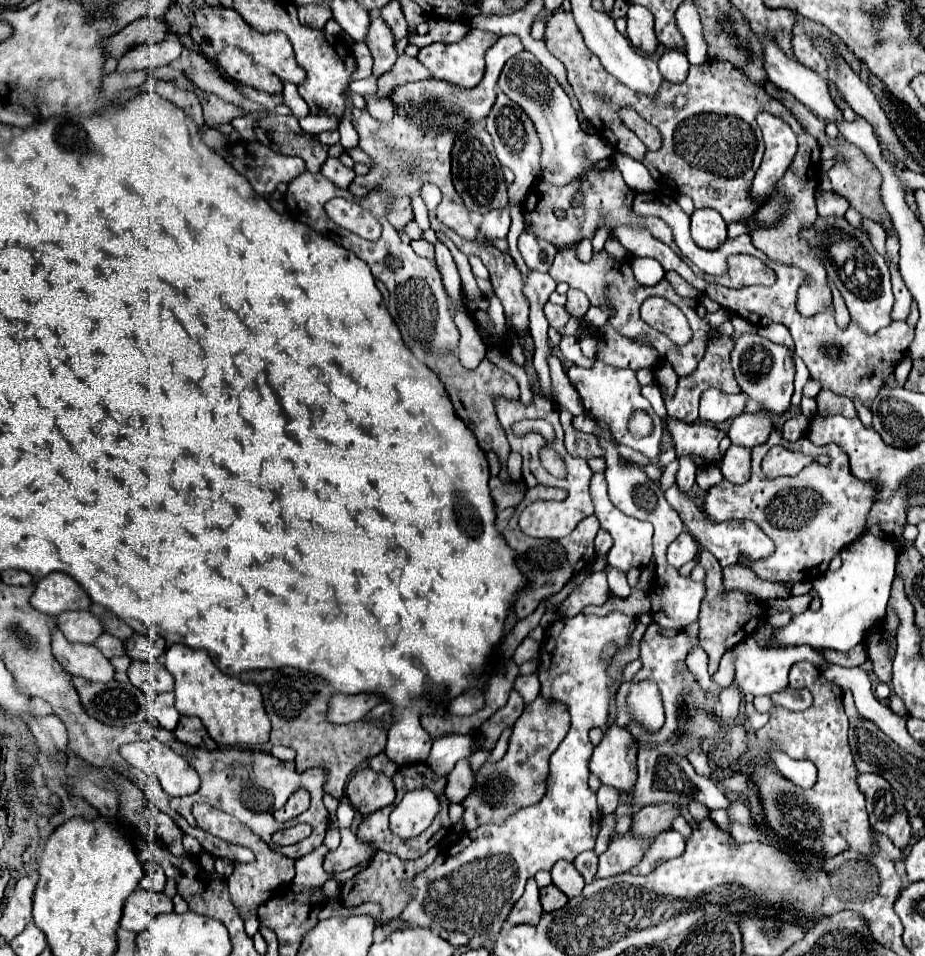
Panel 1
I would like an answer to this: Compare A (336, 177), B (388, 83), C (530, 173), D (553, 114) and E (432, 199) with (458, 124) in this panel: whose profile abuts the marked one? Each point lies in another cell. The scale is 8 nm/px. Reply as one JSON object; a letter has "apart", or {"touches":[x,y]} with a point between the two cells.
{"A":{"touches":[351,182]},"B":{"touches":[408,82]},"C":{"touches":[493,104]},"D":{"touches":[503,66]},"E":{"touches":[422,182]}}

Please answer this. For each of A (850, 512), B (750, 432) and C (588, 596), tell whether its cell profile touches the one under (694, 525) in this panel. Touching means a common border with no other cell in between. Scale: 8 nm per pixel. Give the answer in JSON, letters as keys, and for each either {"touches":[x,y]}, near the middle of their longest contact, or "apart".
{"A":{"touches":[755,524]},"B":"apart","C":"apart"}

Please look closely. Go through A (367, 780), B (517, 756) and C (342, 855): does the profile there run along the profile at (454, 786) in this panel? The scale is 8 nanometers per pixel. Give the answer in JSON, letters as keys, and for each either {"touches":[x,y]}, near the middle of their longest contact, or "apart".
{"A":"apart","B":{"touches":[471,788]},"C":"apart"}

